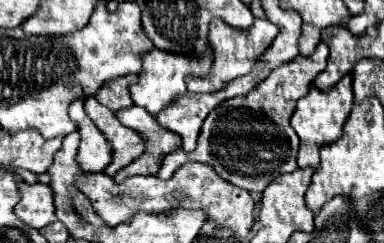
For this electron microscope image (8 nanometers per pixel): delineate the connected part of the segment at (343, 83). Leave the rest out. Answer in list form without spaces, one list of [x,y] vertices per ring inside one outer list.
[[[345,75],[333,89],[321,93],[319,89],[311,87],[309,93],[297,103],[297,109],[291,117],[291,127],[299,135],[299,153],[297,153],[297,165],[301,169],[319,167],[319,151],[321,147],[337,141],[337,137],[343,135],[343,125],[353,109],[353,91],[351,91],[351,75]]]

